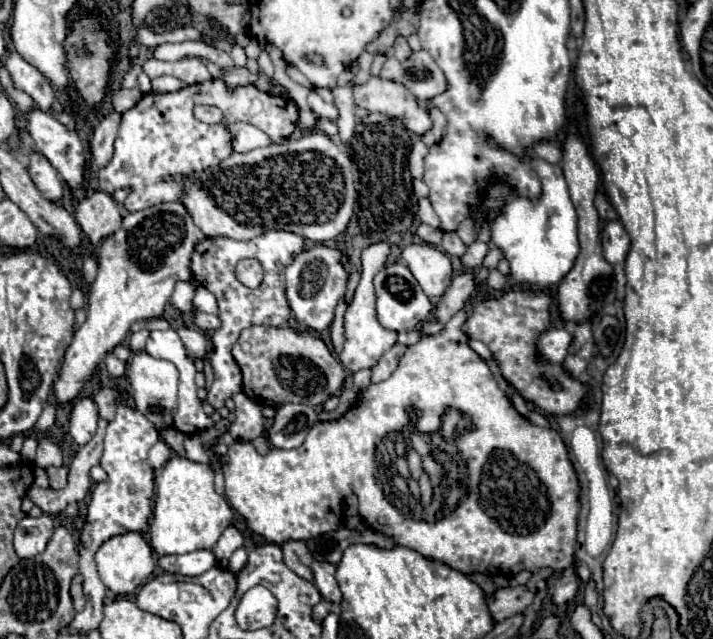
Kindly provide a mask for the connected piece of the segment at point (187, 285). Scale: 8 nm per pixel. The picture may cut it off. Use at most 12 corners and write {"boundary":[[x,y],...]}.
{"boundary":[[192,278],[178,282],[170,298],[172,308],[194,316],[196,284]]}

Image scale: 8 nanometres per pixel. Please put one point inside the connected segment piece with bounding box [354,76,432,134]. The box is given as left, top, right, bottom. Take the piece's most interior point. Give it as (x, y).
(393, 100)

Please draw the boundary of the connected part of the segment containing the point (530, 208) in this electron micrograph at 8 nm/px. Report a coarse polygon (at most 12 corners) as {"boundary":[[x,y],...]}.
{"boundary":[[536,156],[536,202],[490,224],[510,282],[548,290],[578,256],[562,168]]}

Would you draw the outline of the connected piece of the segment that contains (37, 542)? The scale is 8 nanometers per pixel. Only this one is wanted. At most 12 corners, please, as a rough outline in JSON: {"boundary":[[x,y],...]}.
{"boundary":[[24,516],[14,532],[18,558],[44,552],[54,524]]}

